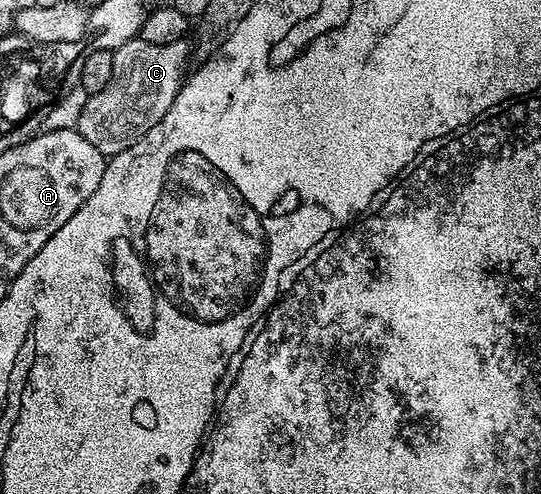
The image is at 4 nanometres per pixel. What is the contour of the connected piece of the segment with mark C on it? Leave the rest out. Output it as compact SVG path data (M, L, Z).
M141 36L128 40L128 44L120 44L120 48L113 50L112 80L100 88L100 92L89 95L84 104L84 112L80 112L80 120L76 129L88 144L93 144L100 153L113 156L132 148L148 128L160 124L164 112L172 108L172 100L176 100L178 90L183 84L184 73L182 69L186 61L191 61L192 46L189 41L173 42L172 44L148 44Z

